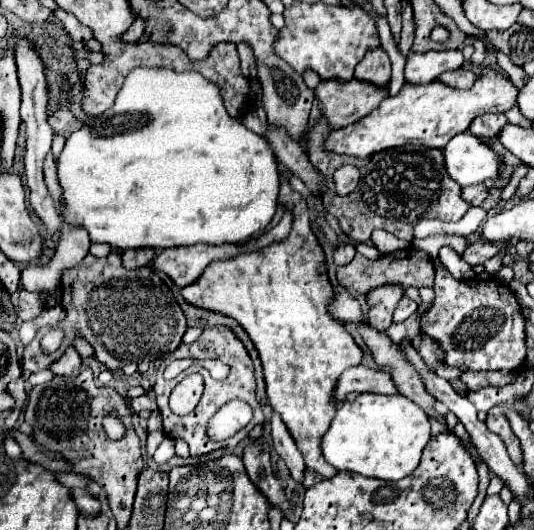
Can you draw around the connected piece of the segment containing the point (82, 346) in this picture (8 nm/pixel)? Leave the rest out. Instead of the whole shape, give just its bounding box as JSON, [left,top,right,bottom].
[72,334,94,358]

